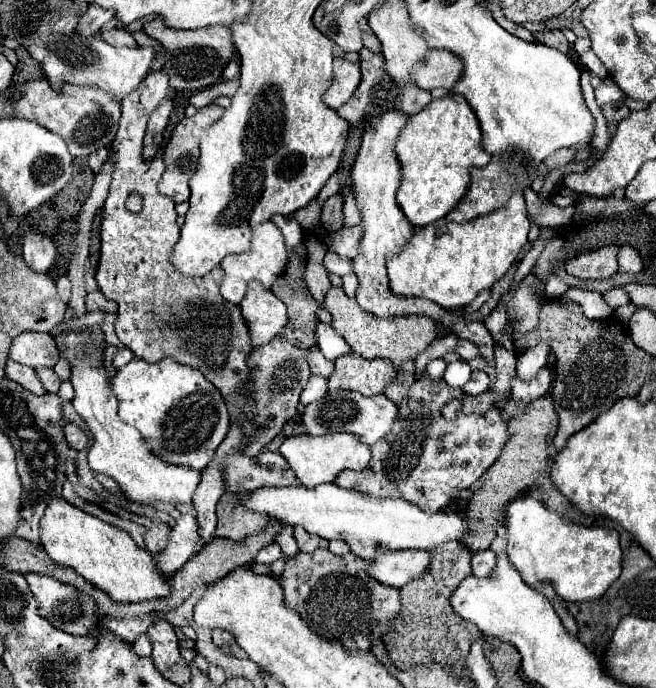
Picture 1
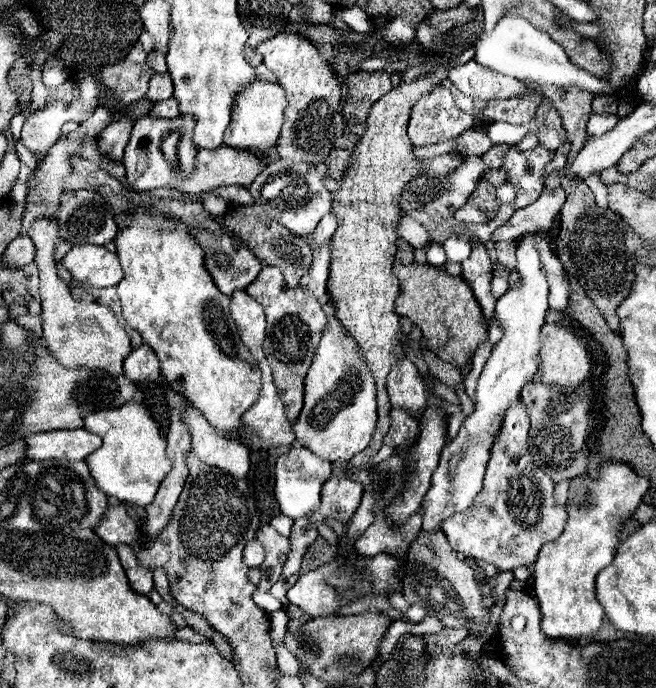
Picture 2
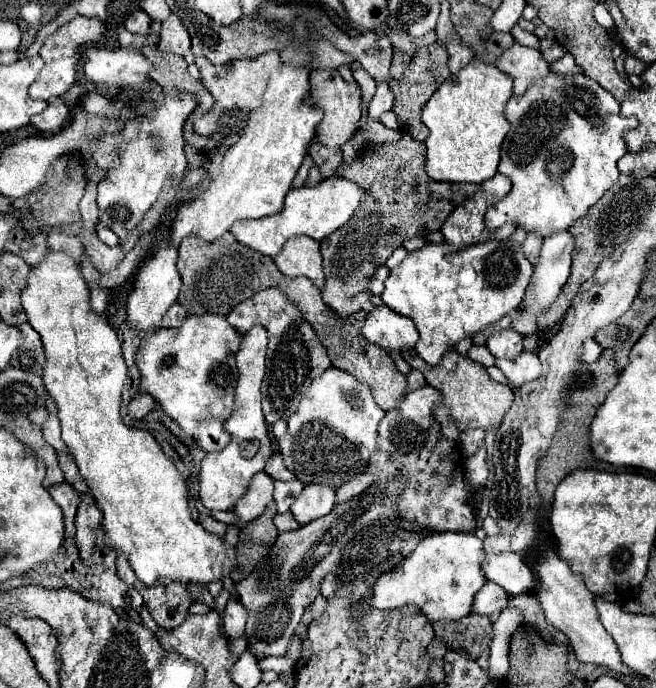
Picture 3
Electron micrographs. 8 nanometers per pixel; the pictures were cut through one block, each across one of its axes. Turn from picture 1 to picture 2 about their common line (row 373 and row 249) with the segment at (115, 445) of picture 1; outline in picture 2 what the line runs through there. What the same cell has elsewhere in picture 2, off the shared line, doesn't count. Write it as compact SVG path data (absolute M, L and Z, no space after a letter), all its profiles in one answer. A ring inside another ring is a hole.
M74 246L62 258L62 266L72 274L72 280L92 288L116 286L124 278L118 256L104 246Z

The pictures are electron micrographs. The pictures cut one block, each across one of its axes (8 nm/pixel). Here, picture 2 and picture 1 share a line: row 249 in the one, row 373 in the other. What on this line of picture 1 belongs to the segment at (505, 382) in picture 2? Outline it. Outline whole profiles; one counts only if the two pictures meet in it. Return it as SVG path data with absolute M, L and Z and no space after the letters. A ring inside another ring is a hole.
M540 342L538 346L526 350L516 364L516 374L522 380L532 380L536 376L536 372L546 364L546 358L550 354L550 346L546 342Z

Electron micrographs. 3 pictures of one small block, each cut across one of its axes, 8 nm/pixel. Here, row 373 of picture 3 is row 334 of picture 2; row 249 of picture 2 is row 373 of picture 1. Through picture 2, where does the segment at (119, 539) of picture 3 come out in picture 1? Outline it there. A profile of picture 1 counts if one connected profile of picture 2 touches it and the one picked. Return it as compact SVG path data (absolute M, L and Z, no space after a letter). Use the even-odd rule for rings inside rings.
M36 368L36 374L38 374L42 386L46 388L46 392L50 392L50 394L58 394L62 380L56 376L56 372L54 372L52 368Z

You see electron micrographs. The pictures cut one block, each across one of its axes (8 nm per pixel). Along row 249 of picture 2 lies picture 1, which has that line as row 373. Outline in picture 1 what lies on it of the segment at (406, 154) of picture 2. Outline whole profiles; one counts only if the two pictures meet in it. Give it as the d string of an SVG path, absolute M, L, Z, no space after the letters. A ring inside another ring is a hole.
M354 354L340 356L336 368L328 378L328 390L354 390L364 396L382 392L396 376L396 368L390 360L374 358L364 360Z

